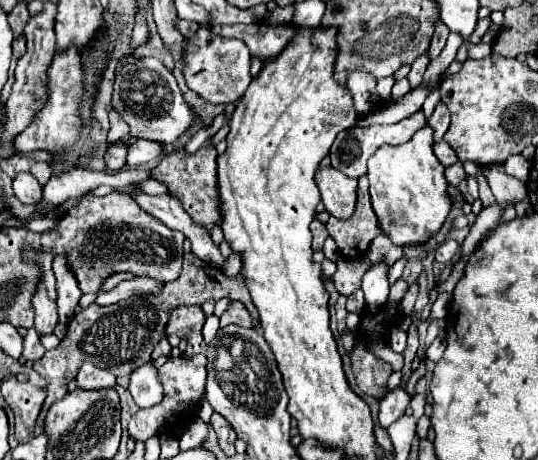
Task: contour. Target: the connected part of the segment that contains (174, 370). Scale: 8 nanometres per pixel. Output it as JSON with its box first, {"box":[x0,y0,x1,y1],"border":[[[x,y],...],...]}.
{"box":[128,354,206,442],"border":[[[194,354],[192,358],[184,358],[184,356],[170,356],[166,360],[164,366],[158,368],[160,374],[160,382],[164,386],[164,398],[158,406],[150,406],[150,408],[142,408],[138,410],[128,426],[128,432],[132,438],[146,442],[148,438],[156,436],[156,434],[172,434],[172,436],[180,436],[182,430],[186,428],[186,424],[190,422],[190,414],[194,414],[194,410],[198,408],[202,396],[204,396],[204,384],[206,384],[206,356],[204,354]]]}

